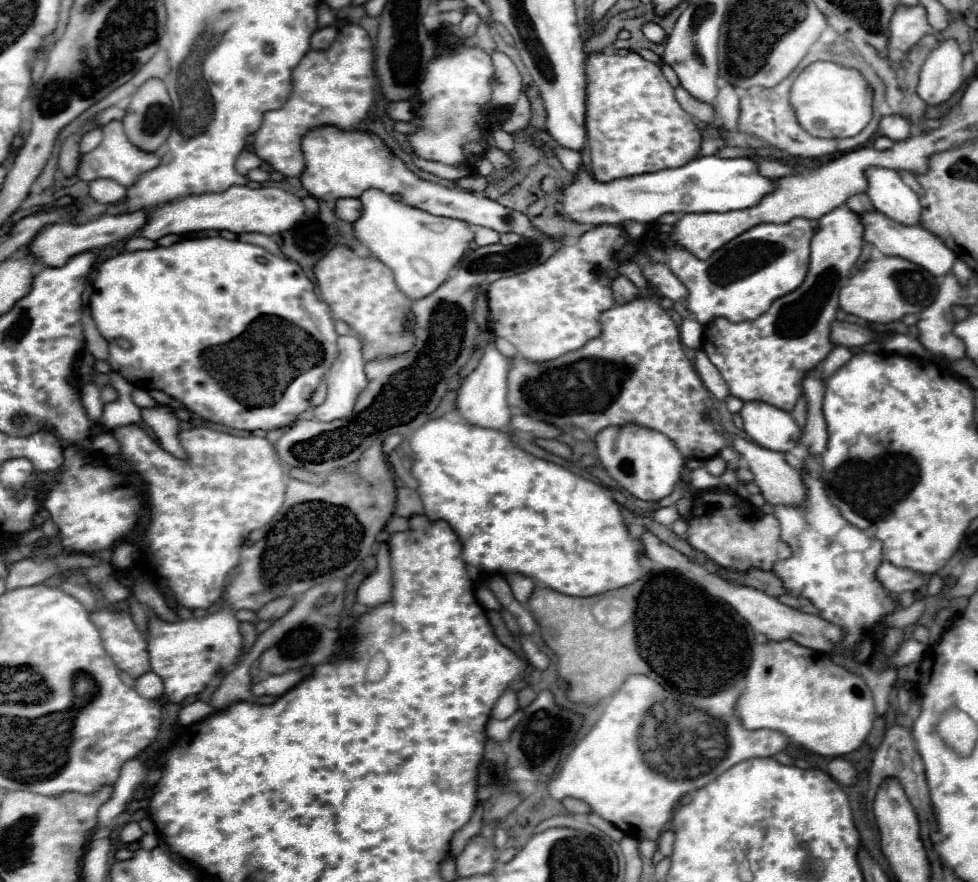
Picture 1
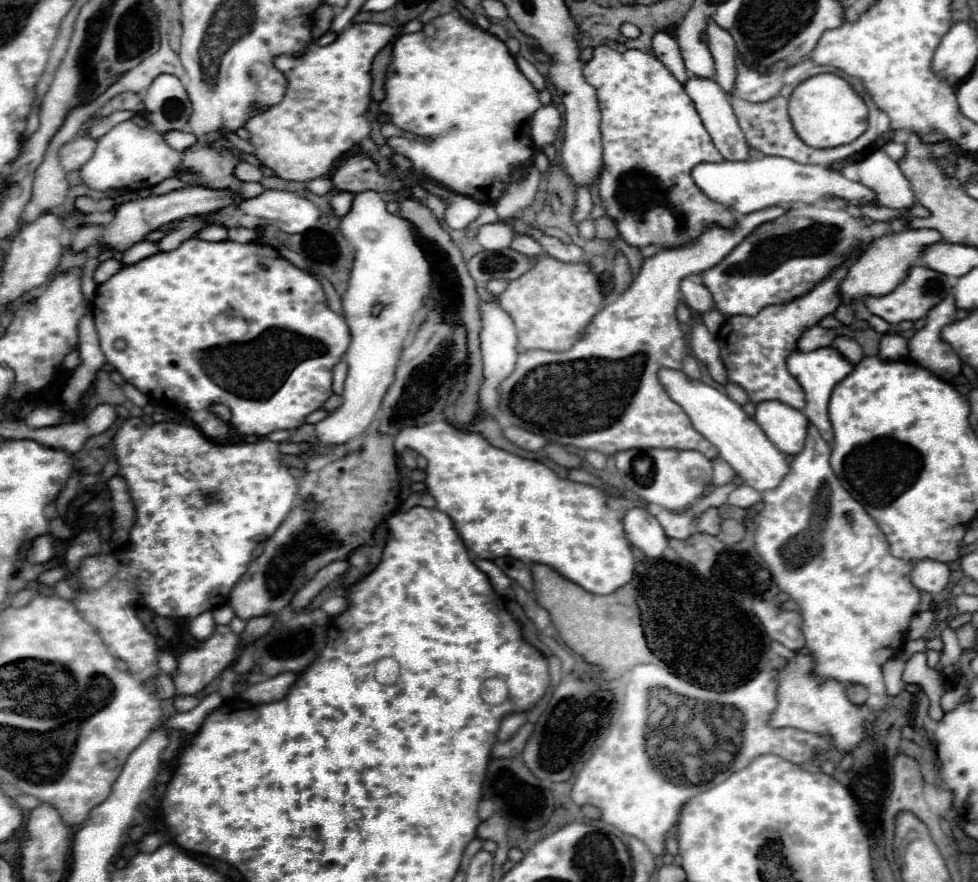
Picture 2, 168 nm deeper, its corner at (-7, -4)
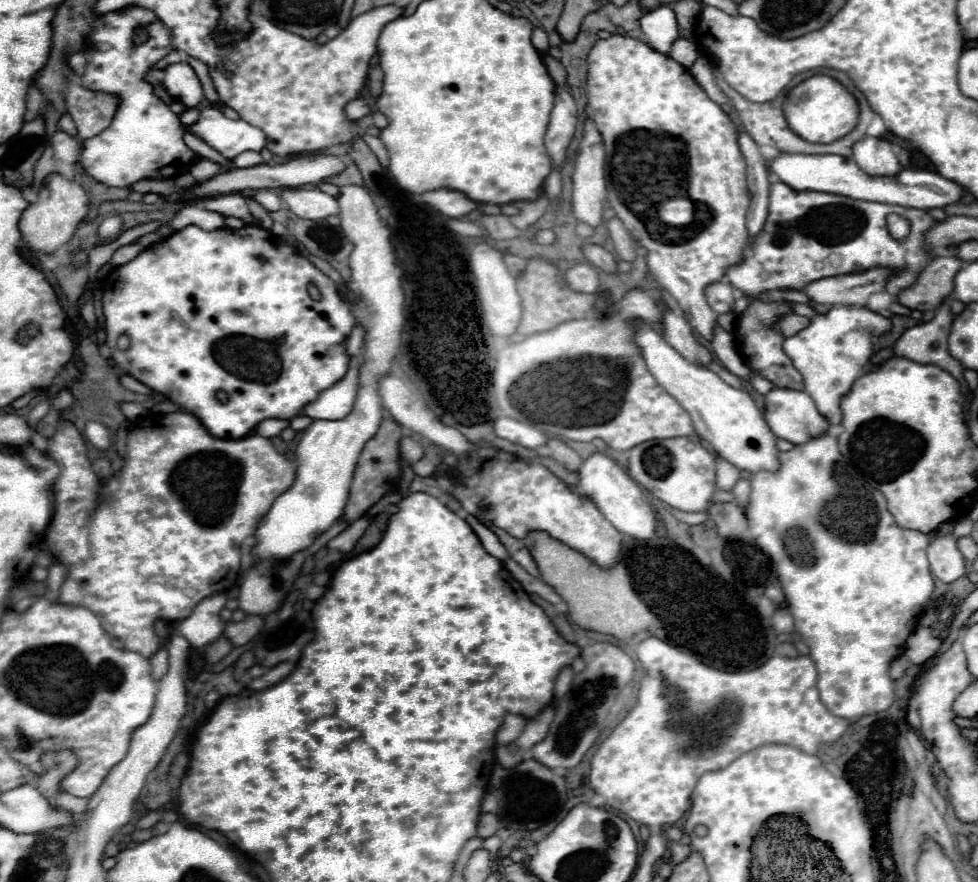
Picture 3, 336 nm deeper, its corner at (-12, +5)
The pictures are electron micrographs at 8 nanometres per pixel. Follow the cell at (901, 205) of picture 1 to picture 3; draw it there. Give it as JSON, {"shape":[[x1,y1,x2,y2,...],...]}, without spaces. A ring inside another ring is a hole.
{"shape":[[864,136,856,142,852,158,866,174,872,176,892,176,902,170,896,154,892,152,892,144,884,138]]}

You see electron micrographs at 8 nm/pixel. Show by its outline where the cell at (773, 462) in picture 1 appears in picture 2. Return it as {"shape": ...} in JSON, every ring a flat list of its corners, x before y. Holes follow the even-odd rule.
{"shape":[[663,367,657,371,657,377,663,389,667,391,667,395,687,413,695,431,699,431,719,451,719,457,733,467,733,471,739,475,739,479,745,485,763,493,775,489,783,481,783,477,789,471,789,463,785,455,767,439,767,435,761,431,755,419,743,411,743,405,729,399,717,387,691,379,677,369]]}

